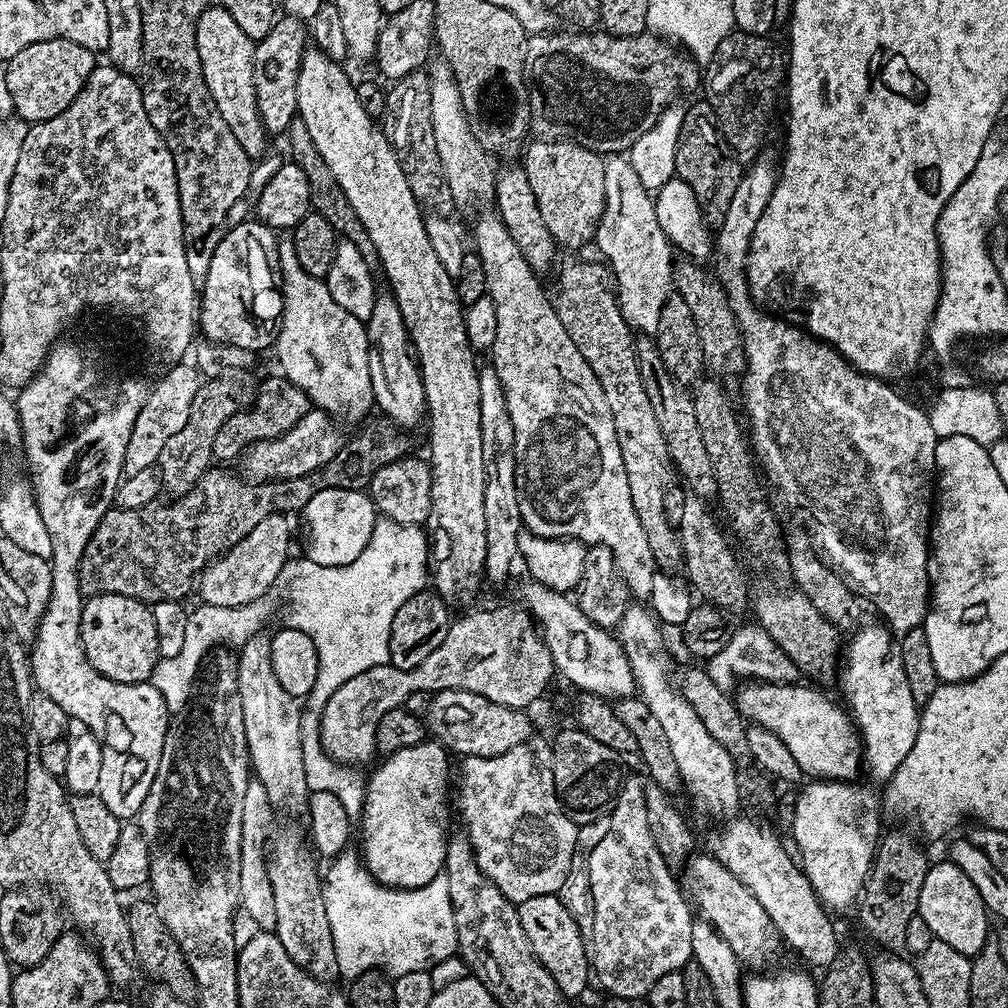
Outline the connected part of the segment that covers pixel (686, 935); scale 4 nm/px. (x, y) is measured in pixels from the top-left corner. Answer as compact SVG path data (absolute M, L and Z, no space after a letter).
M625 779L623 783L621 783L620 793L616 795L616 805L613 806L608 816L608 821L610 822L610 830L606 834L606 838L602 838L602 842L598 842L598 846L594 846L594 850L587 853L590 890L594 898L594 930L590 937L590 968L594 973L595 983L597 980L597 982L608 991L607 995L609 997L617 996L618 998L642 1000L647 997L650 986L654 986L654 982L658 982L658 978L662 978L662 974L681 971L685 962L692 959L692 926L694 923L694 912L692 916L691 910L688 909L689 901L686 899L686 896L686 901L684 901L684 896L680 893L680 888L676 885L675 878L672 877L673 869L654 842L652 831L646 822L646 798L644 797L644 784L641 783L641 781Z

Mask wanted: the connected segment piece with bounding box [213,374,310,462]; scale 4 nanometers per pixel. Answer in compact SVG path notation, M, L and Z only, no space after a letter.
M283 375L268 376L264 381L257 383L254 388L255 399L251 405L236 413L221 426L218 436L214 440L213 454L220 462L232 462L232 452L240 448L240 444L257 444L270 438L278 438L284 429L293 428L297 422L310 410L309 398L294 382L287 380Z

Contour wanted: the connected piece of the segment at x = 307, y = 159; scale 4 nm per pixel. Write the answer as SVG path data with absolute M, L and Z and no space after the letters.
M298 118L293 120L286 133L286 139L288 139L290 148L289 159L291 163L300 166L305 171L306 180L310 185L311 209L326 219L326 222L330 224L339 237L358 248L358 252L366 263L368 270L373 274L379 273L381 271L381 260L378 258L378 250L375 249L370 234L367 234L365 227L362 226L362 220L356 215L350 200L343 193L342 186L339 186L338 180L331 173L330 166L326 165L326 162L322 159L322 154L319 154L306 124Z

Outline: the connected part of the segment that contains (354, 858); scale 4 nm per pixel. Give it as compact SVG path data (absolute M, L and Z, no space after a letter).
M352 848L344 849L343 852L331 861L332 866L328 870L325 869L322 883L324 905L328 922L330 924L330 930L332 932L332 940L334 940L334 951L336 952L336 961L338 963L340 976L343 979L346 978L346 980L353 980L364 972L382 969L389 977L395 978L401 976L402 974L429 971L431 968L436 966L436 964L440 964L440 962L446 960L452 955L455 955L458 950L457 927L454 926L453 906L450 904L450 888L447 876L440 873L422 888L387 888L373 879L373 877L369 874L368 869L364 867L359 853L357 851L355 853L353 850L354 849Z

